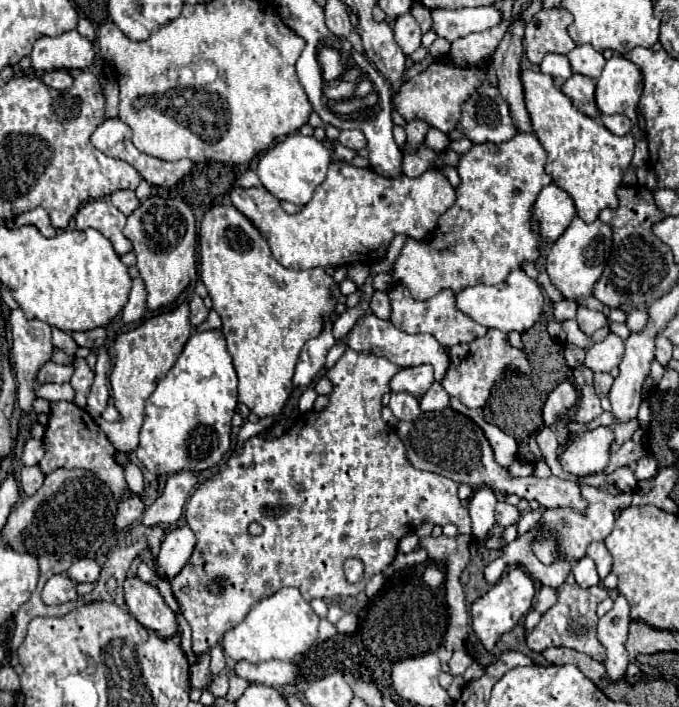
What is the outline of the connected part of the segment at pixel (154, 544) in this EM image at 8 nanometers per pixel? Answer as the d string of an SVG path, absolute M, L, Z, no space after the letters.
M154 526L146 532L146 542L148 542L148 548L150 548L150 554L152 554L152 560L156 560L158 556L158 548L160 548L160 542L162 542L162 536L164 536L164 530L160 526Z

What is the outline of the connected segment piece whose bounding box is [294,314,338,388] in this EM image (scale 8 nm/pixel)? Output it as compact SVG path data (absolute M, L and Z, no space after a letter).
M338 314L330 316L330 320L326 320L326 324L322 326L322 332L302 346L302 356L298 358L296 374L294 374L294 388L308 386L314 380L314 376L320 372L328 350L336 344L336 338L332 334L332 326L336 318Z

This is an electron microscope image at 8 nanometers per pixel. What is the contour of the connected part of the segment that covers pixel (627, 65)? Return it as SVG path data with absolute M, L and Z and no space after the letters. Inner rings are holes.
M614 54L600 78L596 80L596 108L600 114L624 114L632 122L631 133L640 138L636 104L642 94L642 76L636 64L626 60L622 54Z

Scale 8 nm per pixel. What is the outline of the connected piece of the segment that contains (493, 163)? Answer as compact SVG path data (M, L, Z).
M518 132L512 140L508 140L504 144L490 144L490 142L488 144L474 144L466 154L460 154L460 162L458 162L458 168L456 168L458 176L460 176L460 186L456 188L456 202L438 218L436 230L432 232L432 236L428 240L424 240L424 242L414 240L414 238L406 240L398 260L394 264L394 270L392 270L394 282L408 288L410 294L414 296L414 300L428 300L428 298L436 296L444 288L450 288L452 292L462 292L464 288L470 288L470 286L476 286L476 284L486 284L486 286L500 284L502 280L506 280L506 276L512 270L520 270L524 262L536 262L540 258L540 232L532 230L532 208L534 208L534 200L538 198L540 190L552 182L552 178L544 172L544 164L546 164L546 150L538 142L538 138L534 134L522 134L522 132Z

